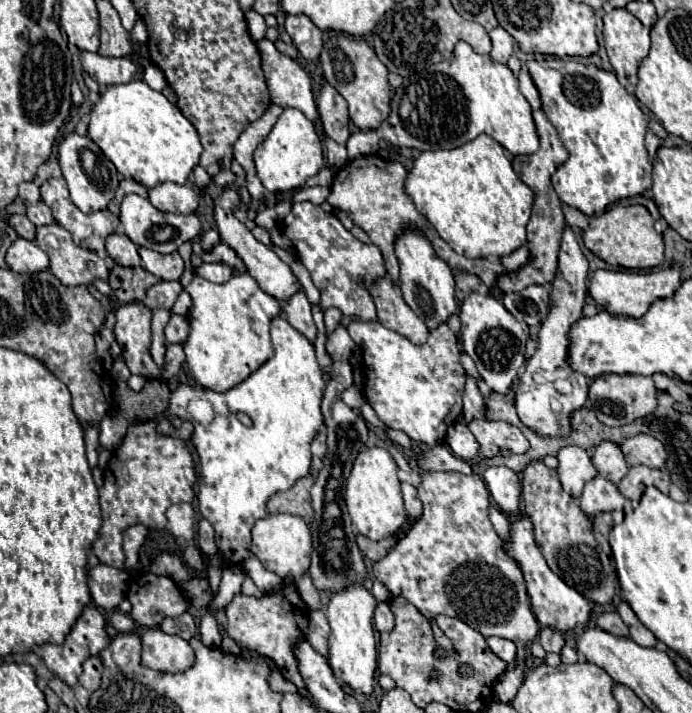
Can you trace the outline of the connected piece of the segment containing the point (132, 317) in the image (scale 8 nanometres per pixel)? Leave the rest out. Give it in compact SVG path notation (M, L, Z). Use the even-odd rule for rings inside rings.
M127 303L121 305L115 313L117 323L115 323L115 339L123 349L123 359L133 375L139 375L143 379L161 379L161 369L153 363L149 347L151 347L151 309L145 307L143 303Z

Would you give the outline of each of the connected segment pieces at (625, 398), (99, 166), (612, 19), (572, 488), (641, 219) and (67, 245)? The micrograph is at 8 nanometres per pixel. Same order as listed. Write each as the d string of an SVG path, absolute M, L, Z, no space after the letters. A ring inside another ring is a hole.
M601 375L595 381L591 381L589 407L595 411L597 419L609 427L627 425L655 411L657 389L653 385L653 379L645 375Z
M69 133L57 147L57 157L61 165L61 173L67 181L69 199L83 211L93 213L107 207L107 203L115 197L115 189L119 185L119 173L115 165L103 155L103 151L89 139L77 133Z
M613 9L605 13L603 23L605 47L615 73L625 75L635 83L637 67L649 53L650 28L643 27L627 9Z
M563 447L557 455L559 459L559 479L563 485L563 491L571 497L579 497L585 483L591 481L597 475L597 469L593 467L589 455L581 447Z
M613 205L603 215L591 217L589 227L583 231L583 243L591 253L595 253L605 263L619 265L625 269L653 269L653 267L659 267L663 263L663 239L653 227L651 213L643 205L629 205L629 207Z
M57 223L37 227L37 245L49 255L49 271L63 285L91 285L93 279L107 279L109 275L105 261L75 245L71 233Z

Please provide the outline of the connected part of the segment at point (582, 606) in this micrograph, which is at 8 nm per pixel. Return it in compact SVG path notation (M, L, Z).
M523 515L521 519L511 523L511 541L505 545L505 551L521 567L525 583L527 583L527 591L529 591L529 597L531 597L533 613L543 627L551 627L551 629L557 629L557 631L567 631L567 629L575 629L577 625L585 625L589 621L593 603L589 599L585 599L583 595L579 595L569 585L565 585L565 581L561 577L557 577L547 567L547 563L545 563L545 559L543 559L543 555L541 555L541 551L535 543L533 525L531 525L531 519L527 515Z

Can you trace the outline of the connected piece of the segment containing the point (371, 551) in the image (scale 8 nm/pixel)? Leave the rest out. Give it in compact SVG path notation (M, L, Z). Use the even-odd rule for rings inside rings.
M357 535L355 539L357 539L359 549L363 551L363 555L365 555L369 561L373 561L373 563L379 561L379 559L383 559L383 557L389 553L389 549L397 543L395 537L387 537L386 539L381 539L381 541L371 541L371 539L363 537L363 535Z

